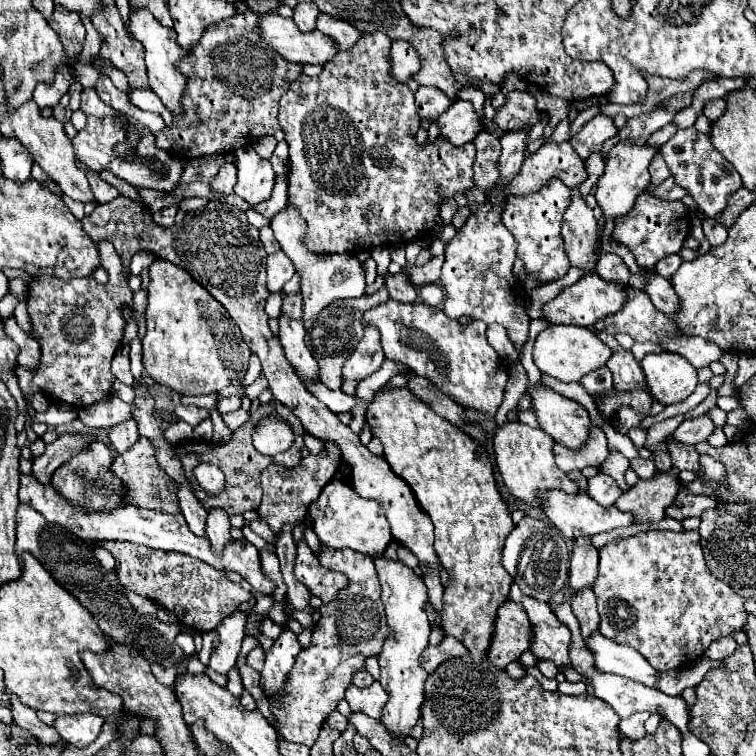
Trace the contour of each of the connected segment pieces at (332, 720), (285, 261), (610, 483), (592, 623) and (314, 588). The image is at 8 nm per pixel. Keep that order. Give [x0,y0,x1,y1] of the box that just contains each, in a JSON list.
[[326,709,348,733],[266,251,294,293],[586,473,624,507],[572,589,598,637],[294,541,348,603]]

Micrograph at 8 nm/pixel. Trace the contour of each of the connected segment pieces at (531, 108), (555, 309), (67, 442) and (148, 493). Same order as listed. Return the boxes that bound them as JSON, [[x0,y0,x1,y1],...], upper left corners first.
[[494,91,542,131],[544,273,628,327],[32,435,94,483],[110,437,178,513]]

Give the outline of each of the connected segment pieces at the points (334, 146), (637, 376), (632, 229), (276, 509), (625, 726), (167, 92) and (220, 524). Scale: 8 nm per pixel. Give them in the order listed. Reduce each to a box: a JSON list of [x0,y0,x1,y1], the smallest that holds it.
[[280,33,474,255],[596,331,646,391],[612,189,690,267],[257,443,340,533],[620,711,650,741],[130,9,188,115],[206,509,232,551]]

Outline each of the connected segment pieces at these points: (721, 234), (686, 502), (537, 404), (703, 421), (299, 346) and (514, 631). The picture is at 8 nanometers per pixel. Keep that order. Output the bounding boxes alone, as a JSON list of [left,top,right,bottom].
[[702,219,728,247],[666,489,724,521],[526,381,590,449],[672,415,714,445],[278,315,318,379],[486,601,530,669]]

